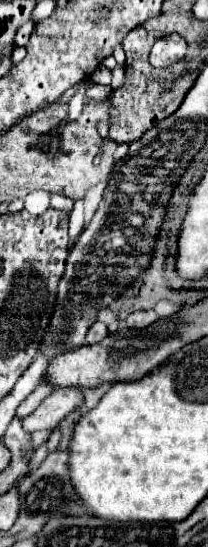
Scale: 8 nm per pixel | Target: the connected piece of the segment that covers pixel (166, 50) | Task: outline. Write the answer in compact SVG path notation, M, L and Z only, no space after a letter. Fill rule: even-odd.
M163 36L157 40L157 44L153 44L153 54L151 54L151 64L155 68L169 68L177 62L181 62L187 54L187 48L173 48L169 44L169 38Z

